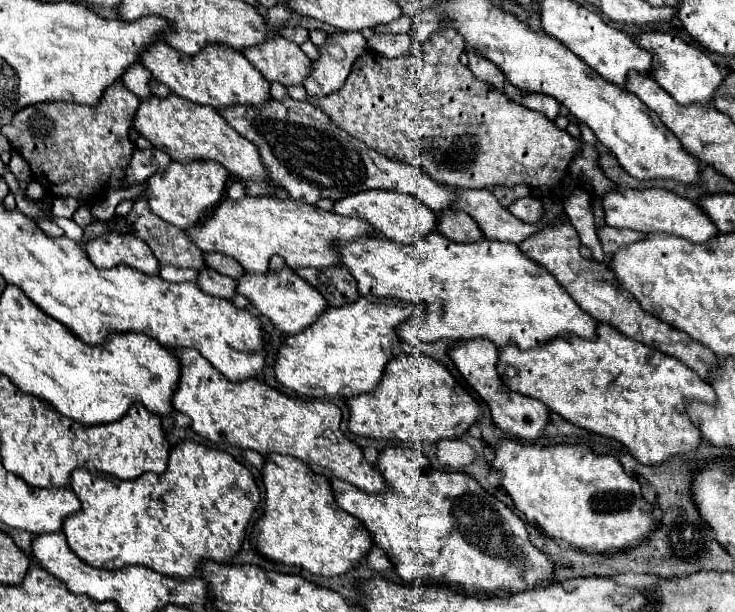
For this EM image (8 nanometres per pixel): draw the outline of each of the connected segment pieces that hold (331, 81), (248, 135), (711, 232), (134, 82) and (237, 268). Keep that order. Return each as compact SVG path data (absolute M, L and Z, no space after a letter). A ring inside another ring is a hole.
M361 33L327 35L327 43L321 47L321 59L313 61L313 73L305 81L309 97L325 97L343 87L353 63L363 51L367 51L367 39Z
M273 99L265 109L237 105L219 113L229 119L229 125L237 133L257 145L261 159L271 173L271 181L287 189L291 199L315 205L319 199L335 201L369 189L387 189L409 193L435 213L443 211L443 207L455 199L449 187L435 183L417 167L395 163L379 155L365 143L333 125L329 115L311 103L293 99L281 103Z
M627 189L605 193L603 197L605 219L609 227L625 227L641 233L667 233L677 235L693 243L707 243L719 235L719 229L709 221L709 217L689 199L669 193L667 189Z
M133 65L125 75L123 75L123 85L133 91L133 89L149 89L149 81L153 75L143 65Z
M205 253L205 263L207 263L211 269L215 269L215 271L227 275L227 277L233 277L233 279L245 275L245 269L243 269L233 257L227 257L227 255L221 255L221 253L219 253L219 255L215 255L215 253Z

